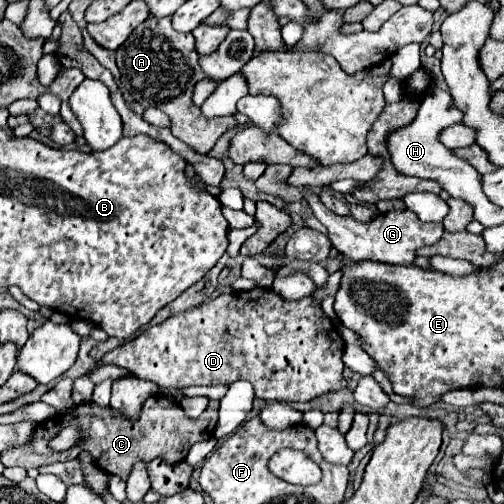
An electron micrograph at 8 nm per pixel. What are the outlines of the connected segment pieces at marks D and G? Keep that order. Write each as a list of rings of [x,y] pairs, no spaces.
[[[247,290],[219,296],[211,302],[203,302],[201,306],[191,308],[185,314],[175,314],[161,324],[149,326],[131,342],[125,342],[123,346],[107,352],[93,368],[119,364],[121,368],[133,372],[137,378],[151,380],[163,390],[247,380],[253,384],[257,398],[277,402],[303,402],[303,398],[309,400],[313,384],[347,384],[343,378],[343,348],[345,342],[339,336],[335,324],[323,314],[321,306],[313,298],[289,302],[271,290]]]
[[[305,186],[303,198],[307,200],[313,216],[329,230],[329,240],[331,244],[347,258],[351,260],[375,260],[375,262],[387,262],[387,264],[401,264],[409,266],[417,258],[417,250],[423,246],[431,246],[441,240],[445,228],[443,224],[427,224],[417,218],[415,212],[411,210],[393,210],[387,214],[379,214],[371,222],[357,222],[351,216],[339,216],[333,210],[329,210],[319,196]]]

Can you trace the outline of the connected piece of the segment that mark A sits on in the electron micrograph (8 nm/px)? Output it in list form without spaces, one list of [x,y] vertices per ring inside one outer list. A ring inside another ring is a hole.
[[[149,16],[143,24],[139,24],[131,36],[117,48],[117,66],[121,70],[121,86],[129,88],[133,98],[143,106],[155,106],[171,118],[171,132],[183,140],[193,150],[205,154],[209,152],[217,138],[237,126],[233,116],[223,118],[205,118],[201,110],[193,104],[191,92],[195,82],[203,80],[203,72],[199,72],[197,64],[195,38],[189,32],[177,32],[171,26],[171,16],[155,18]]]

